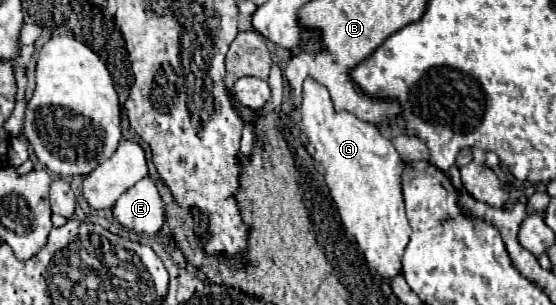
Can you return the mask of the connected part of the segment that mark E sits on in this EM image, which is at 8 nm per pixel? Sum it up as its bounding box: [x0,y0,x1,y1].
[113,176,165,236]

